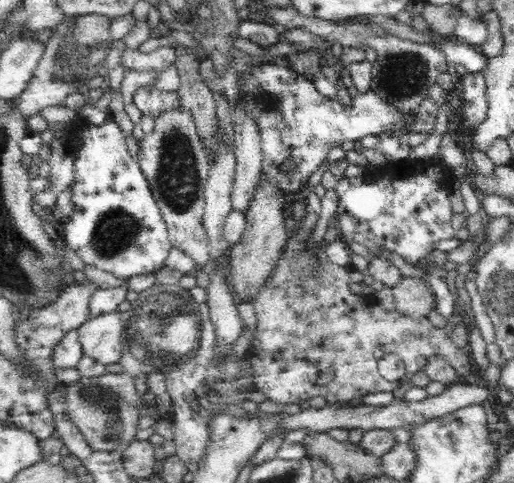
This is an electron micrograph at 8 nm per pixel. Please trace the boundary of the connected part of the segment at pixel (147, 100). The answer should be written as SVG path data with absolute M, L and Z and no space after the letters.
M155 85L142 87L133 96L133 103L141 112L142 117L150 115L155 120L166 111L178 111L180 109L178 91L160 91L154 87Z

